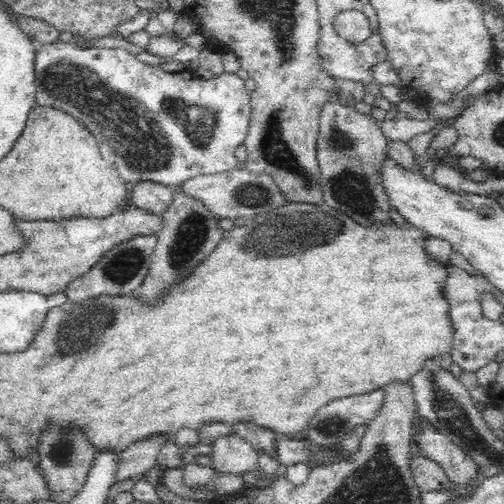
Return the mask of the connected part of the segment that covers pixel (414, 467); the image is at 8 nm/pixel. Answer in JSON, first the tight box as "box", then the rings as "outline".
{"box":[410,454,455,494],"outline":[[[422,454],[410,458],[410,470],[422,494],[435,490],[453,489],[455,486],[440,463]]]}

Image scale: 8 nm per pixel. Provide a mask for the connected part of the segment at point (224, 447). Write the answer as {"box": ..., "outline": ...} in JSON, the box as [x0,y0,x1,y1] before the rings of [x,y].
{"box":[211,433,258,476],"outline":[[[236,433],[219,436],[211,444],[212,468],[219,473],[241,476],[258,468],[257,448]]]}

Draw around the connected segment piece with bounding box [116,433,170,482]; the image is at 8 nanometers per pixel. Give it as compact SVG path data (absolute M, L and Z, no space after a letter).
M156 433L127 446L120 453L120 458L118 458L116 482L126 480L132 476L140 477L140 474L156 465L157 454L169 439L164 435L160 435L160 433Z

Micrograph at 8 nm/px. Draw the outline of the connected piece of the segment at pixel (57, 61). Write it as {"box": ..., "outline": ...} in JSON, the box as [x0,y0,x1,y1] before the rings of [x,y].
{"box":[34,40,252,186],"outline":[[[77,40],[72,42],[56,41],[52,44],[44,44],[36,52],[34,62],[36,105],[51,106],[70,114],[76,118],[100,140],[100,151],[102,157],[107,161],[113,162],[118,169],[120,179],[126,183],[138,183],[142,181],[156,182],[165,186],[182,185],[190,178],[201,175],[219,174],[224,171],[236,168],[237,158],[236,150],[246,141],[247,133],[251,124],[252,105],[250,105],[250,83],[247,83],[238,73],[222,74],[204,80],[189,70],[177,72],[166,72],[160,66],[152,66],[138,60],[138,57],[122,48],[96,48],[85,44],[78,43]]]}

